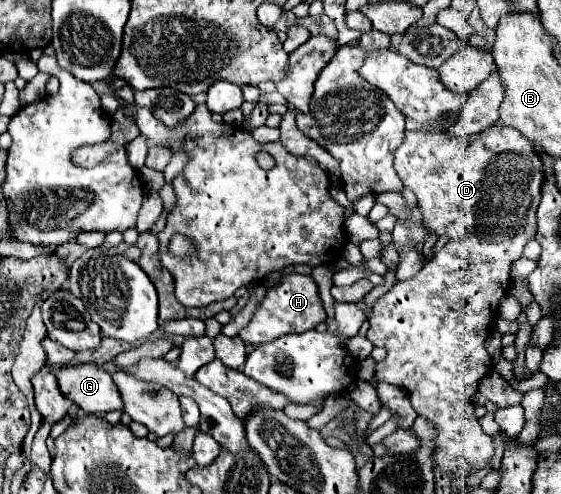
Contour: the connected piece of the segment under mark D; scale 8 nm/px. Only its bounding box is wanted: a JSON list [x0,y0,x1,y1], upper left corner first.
[367,126,545,476]

